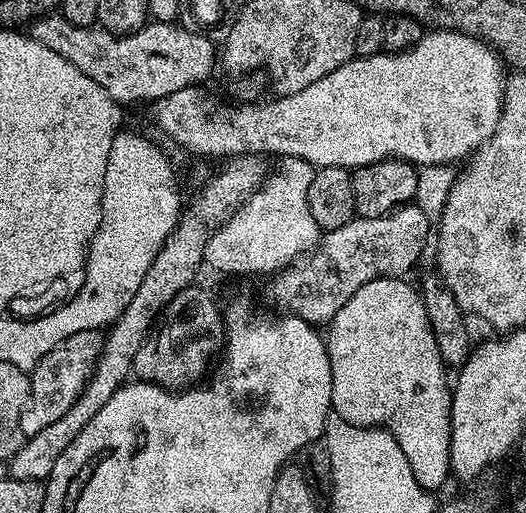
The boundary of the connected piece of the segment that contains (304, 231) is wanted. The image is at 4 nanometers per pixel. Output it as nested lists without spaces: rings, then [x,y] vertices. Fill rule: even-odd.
[[[282,158],[279,163],[278,171],[270,174],[230,218],[211,233],[204,248],[207,267],[222,274],[273,276],[318,245],[320,231],[306,203],[307,164],[299,158]]]

